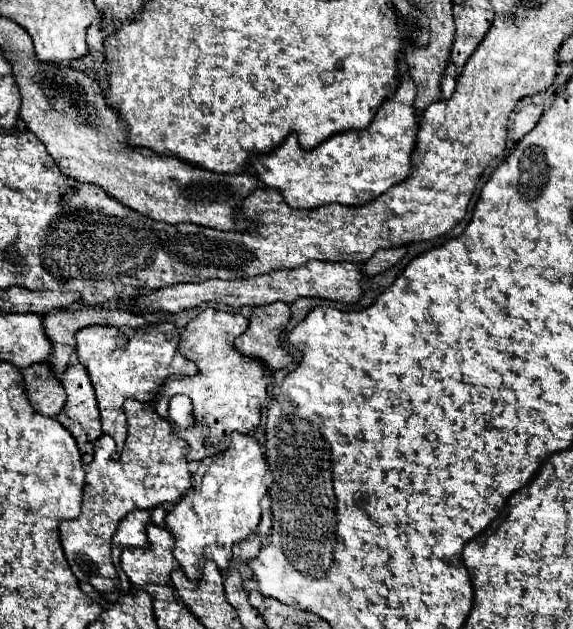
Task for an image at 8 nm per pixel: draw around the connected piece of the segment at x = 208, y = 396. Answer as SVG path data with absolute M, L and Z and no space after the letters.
M204 309L182 331L178 351L186 359L192 359L196 363L198 373L194 377L168 379L160 389L160 397L154 399L154 407L164 419L168 419L166 407L170 397L174 397L176 393L184 393L192 399L196 427L190 431L180 431L180 429L176 431L178 437L182 437L190 447L186 455L188 461L200 461L208 455L226 449L230 433L238 431L242 435L248 435L260 425L262 407L266 405L268 399L270 377L260 361L244 357L232 347L232 341L238 335L242 335L246 327L248 327L248 319L242 317L240 313Z

